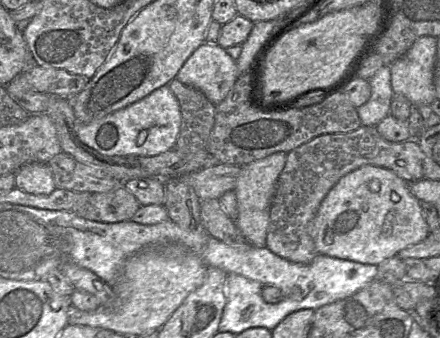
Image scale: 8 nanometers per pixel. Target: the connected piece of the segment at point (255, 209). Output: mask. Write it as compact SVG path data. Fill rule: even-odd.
M276 152L241 167L234 189L238 203L238 216L235 223L242 236L254 247L266 247L269 210L275 193L276 182L286 164L287 154Z

